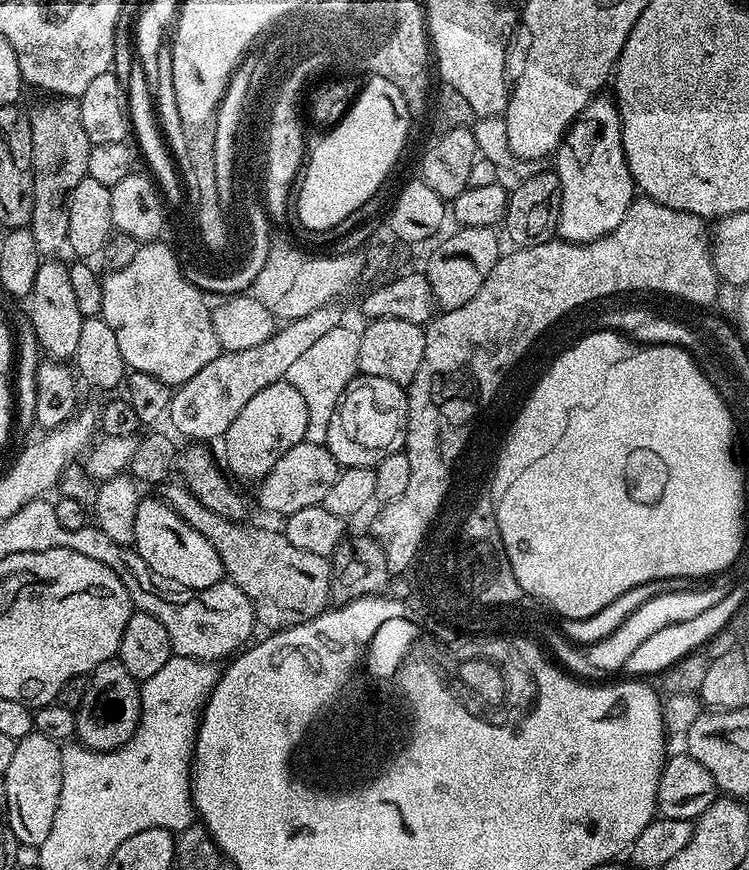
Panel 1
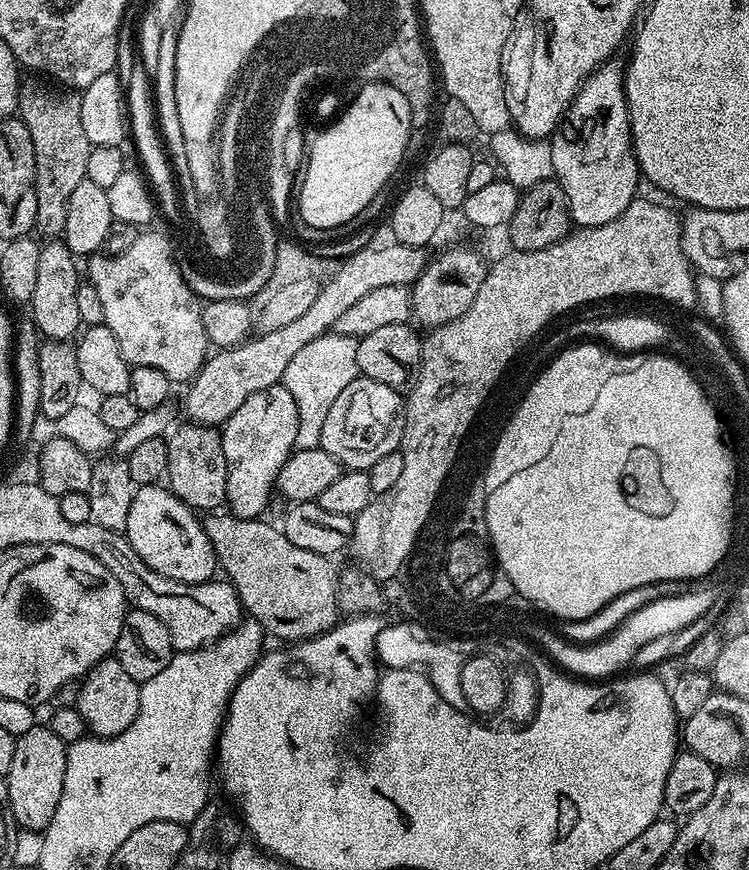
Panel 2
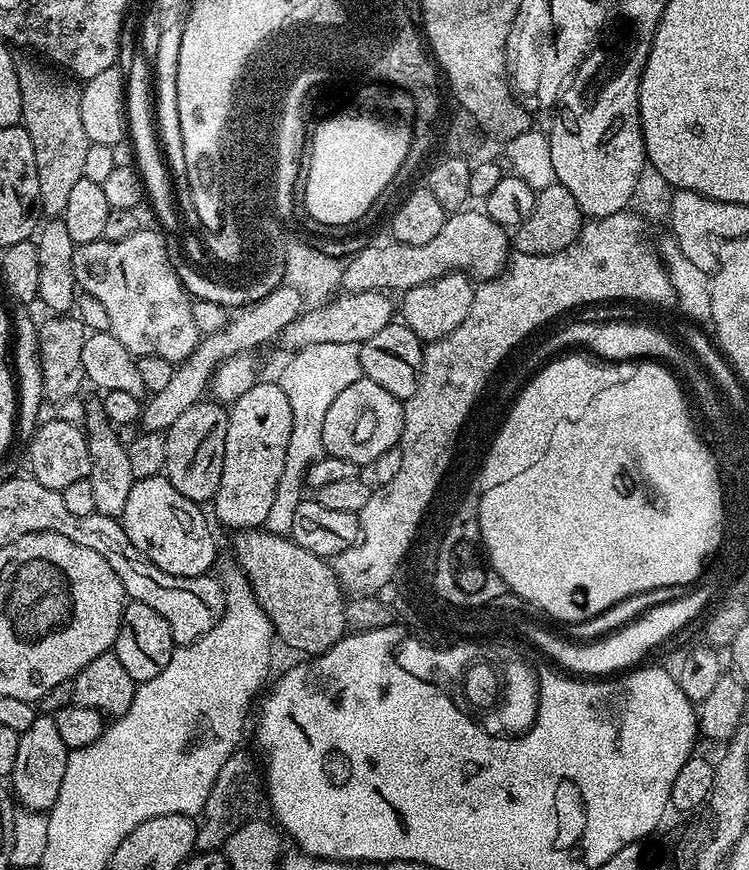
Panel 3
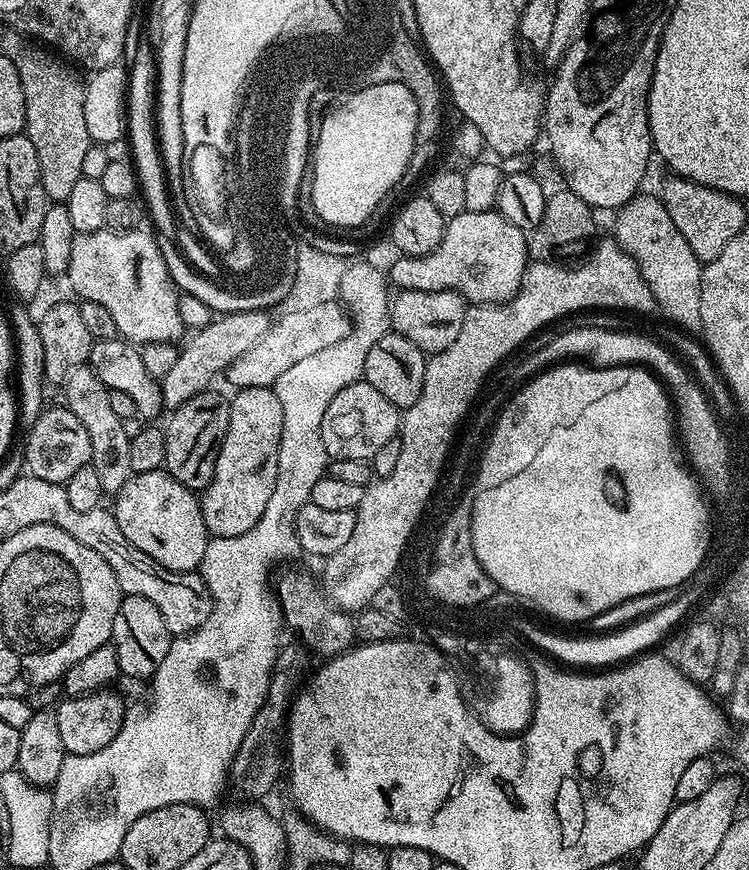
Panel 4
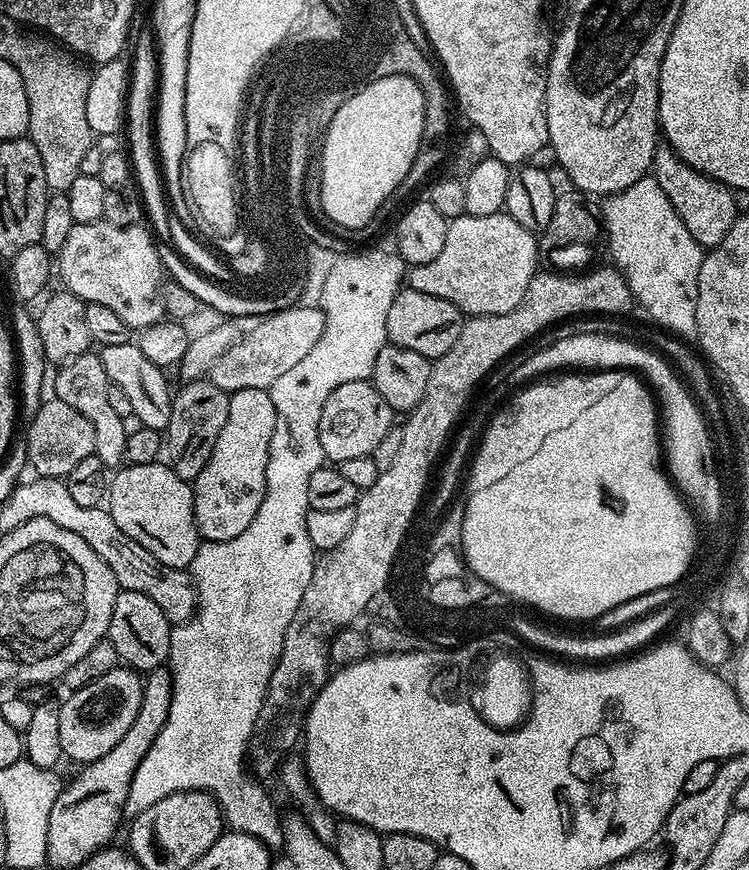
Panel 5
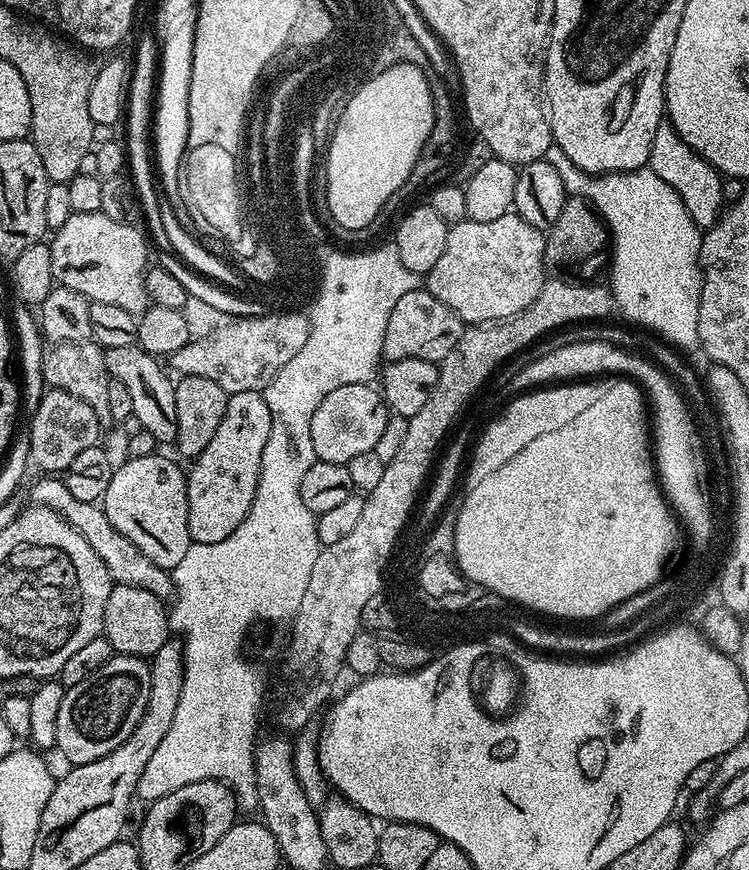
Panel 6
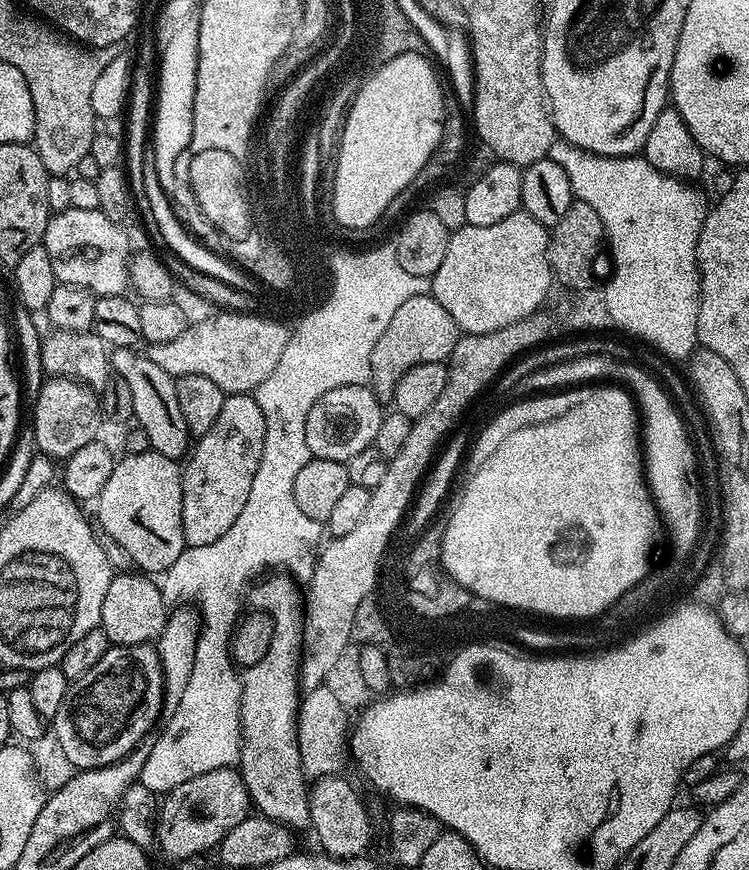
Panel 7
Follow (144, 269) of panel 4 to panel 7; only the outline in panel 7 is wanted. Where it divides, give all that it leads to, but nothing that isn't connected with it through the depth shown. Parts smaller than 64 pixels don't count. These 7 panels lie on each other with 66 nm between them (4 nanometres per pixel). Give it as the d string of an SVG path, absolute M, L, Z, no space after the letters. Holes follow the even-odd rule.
M71 207L55 213L48 221L42 243L54 265L56 283L82 286L96 297L125 295L130 288L128 235L125 229L110 222L99 208L78 210Z

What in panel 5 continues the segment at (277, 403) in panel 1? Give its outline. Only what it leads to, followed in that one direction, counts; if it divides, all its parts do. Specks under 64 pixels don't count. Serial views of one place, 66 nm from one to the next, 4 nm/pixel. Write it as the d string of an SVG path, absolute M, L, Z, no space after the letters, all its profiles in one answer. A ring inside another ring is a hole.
M255 388L231 393L226 424L210 450L209 460L192 484L196 529L204 540L222 542L238 538L254 522L254 514L258 514L258 506L262 506L266 494L266 464L275 421L271 391Z

